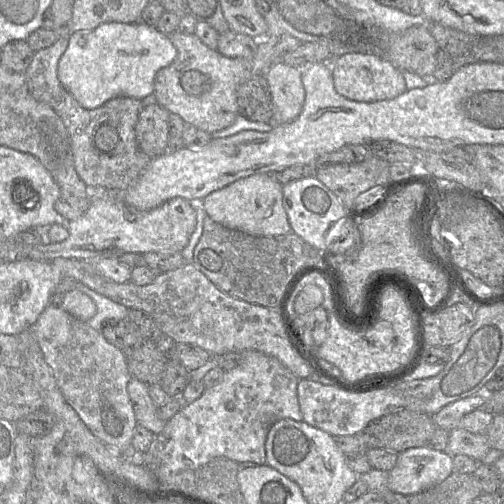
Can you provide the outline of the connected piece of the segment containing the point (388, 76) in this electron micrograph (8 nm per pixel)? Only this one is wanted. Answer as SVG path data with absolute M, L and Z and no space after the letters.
M361 53L341 55L331 65L331 75L337 93L358 102L390 100L407 90L402 71L375 55Z

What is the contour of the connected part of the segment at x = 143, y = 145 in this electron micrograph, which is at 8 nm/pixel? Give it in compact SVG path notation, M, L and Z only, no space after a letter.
M157 103L144 107L140 112L135 127L136 141L139 149L150 158L165 153L170 137L169 115L170 112Z

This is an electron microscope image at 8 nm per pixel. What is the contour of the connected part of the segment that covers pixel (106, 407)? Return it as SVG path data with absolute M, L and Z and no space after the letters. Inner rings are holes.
M48 305L42 311L32 332L64 399L90 432L121 454L132 451L137 421L127 392L132 376L126 354L110 344L100 331L57 305Z

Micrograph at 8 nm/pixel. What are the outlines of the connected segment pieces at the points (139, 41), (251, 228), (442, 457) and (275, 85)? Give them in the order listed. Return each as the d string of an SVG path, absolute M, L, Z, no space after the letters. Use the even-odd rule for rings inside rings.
M141 22L105 23L91 31L68 36L68 46L58 63L58 78L85 109L95 109L116 97L142 100L154 93L156 73L170 65L177 50L168 35Z
M259 173L241 178L202 200L207 215L229 229L252 236L276 236L292 231L283 206L283 184L271 174Z
M428 446L409 448L398 453L396 465L389 471L388 490L416 494L444 481L453 469L453 456Z
M278 60L265 72L265 78L271 93L275 125L292 122L301 113L305 101L301 68Z

